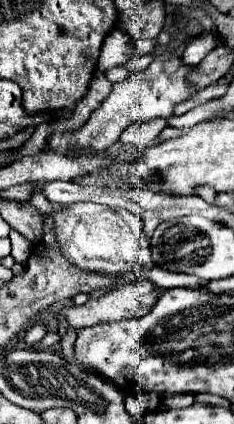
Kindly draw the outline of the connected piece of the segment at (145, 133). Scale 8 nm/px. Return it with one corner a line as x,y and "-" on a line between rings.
160,117
160,119
154,119
150,123
144,123
144,125
132,123
132,125
128,125
126,131
122,131
122,143
130,143
130,145
136,145
136,147
144,149
167,126
167,121
168,119

